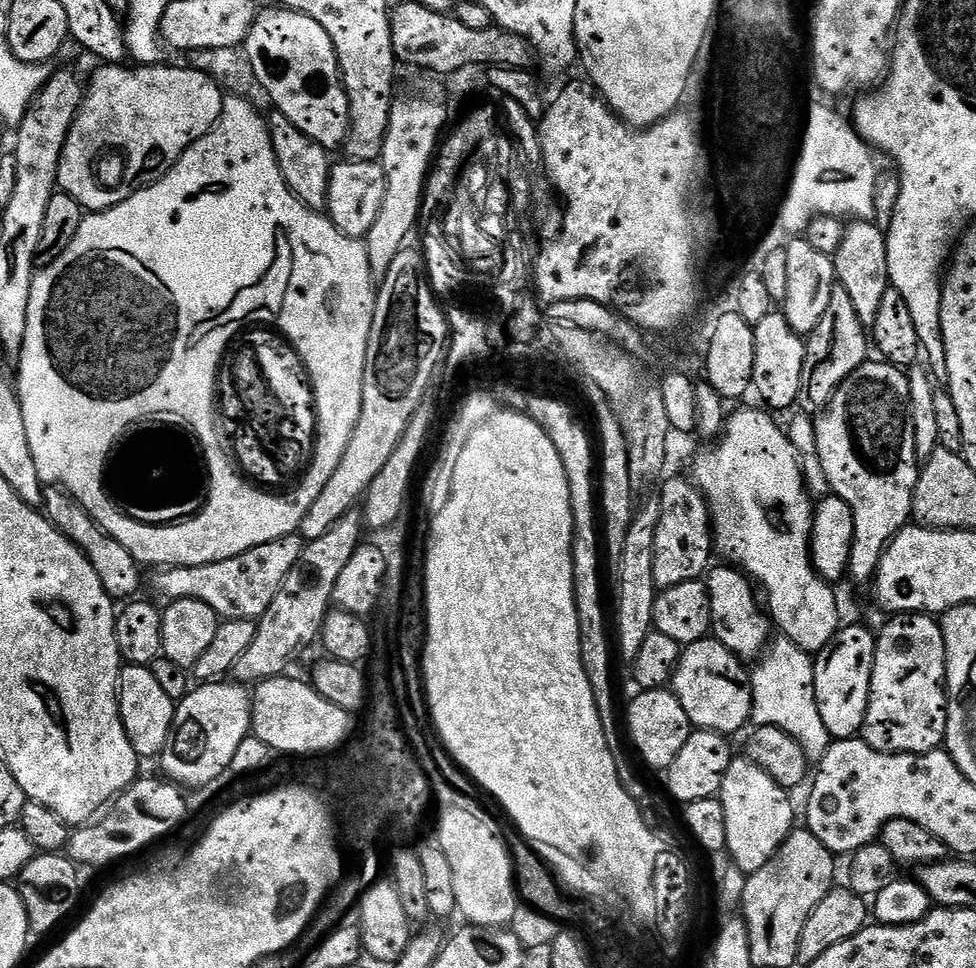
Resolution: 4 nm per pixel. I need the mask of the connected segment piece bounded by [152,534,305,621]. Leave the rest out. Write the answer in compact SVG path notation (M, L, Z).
M299 535L283 536L222 562L165 568L155 573L152 584L158 595L165 596L165 601L194 598L198 602L206 602L206 606L224 620L259 621L260 616L270 610L270 602L274 602L274 594L278 594L282 582L286 582L286 574L294 570L294 562L298 562L304 545L305 541Z

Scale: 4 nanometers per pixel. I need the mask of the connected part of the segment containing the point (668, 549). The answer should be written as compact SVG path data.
M691 479L668 480L664 484L664 493L658 496L660 502L660 517L658 530L654 538L654 582L657 589L663 590L670 586L678 586L678 582L690 582L701 579L709 571L708 559L714 556L714 533L712 521L708 515L708 504L700 489Z

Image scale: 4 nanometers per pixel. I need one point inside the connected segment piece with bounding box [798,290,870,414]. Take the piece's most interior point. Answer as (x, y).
(839, 345)

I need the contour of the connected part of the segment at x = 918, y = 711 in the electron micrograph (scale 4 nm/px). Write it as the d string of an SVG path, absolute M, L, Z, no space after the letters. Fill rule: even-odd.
M896 614L876 637L876 657L870 682L870 698L862 738L871 748L890 754L935 752L943 745L948 717L948 689L945 685L946 654L939 623L928 614Z

